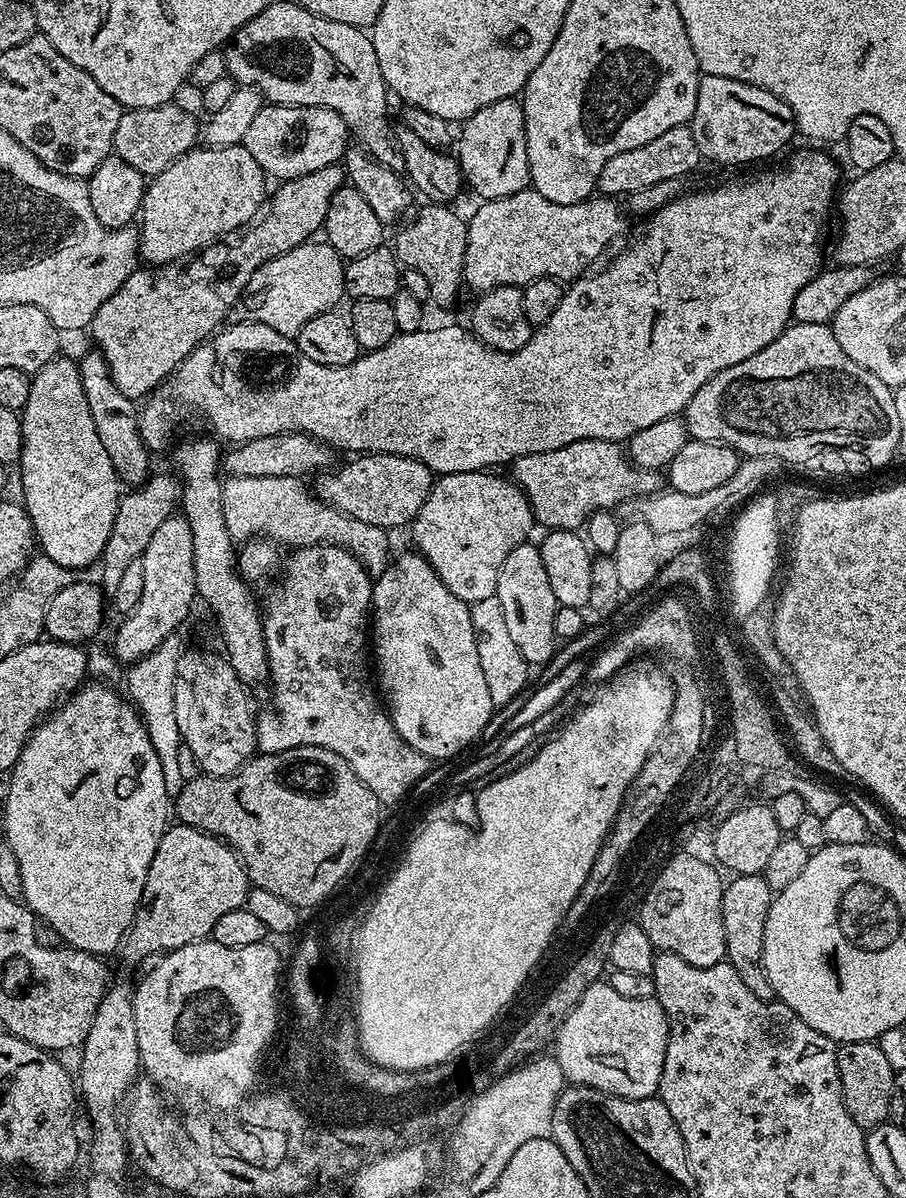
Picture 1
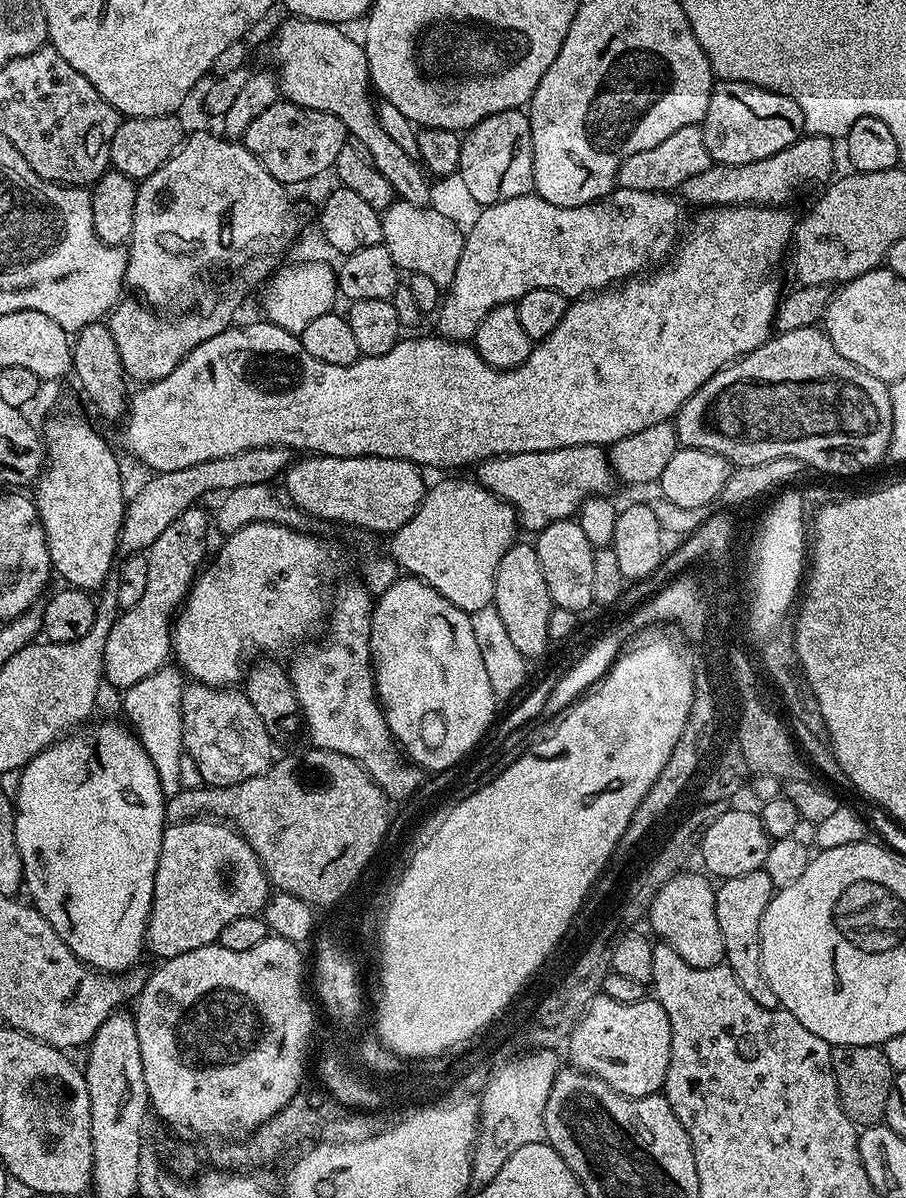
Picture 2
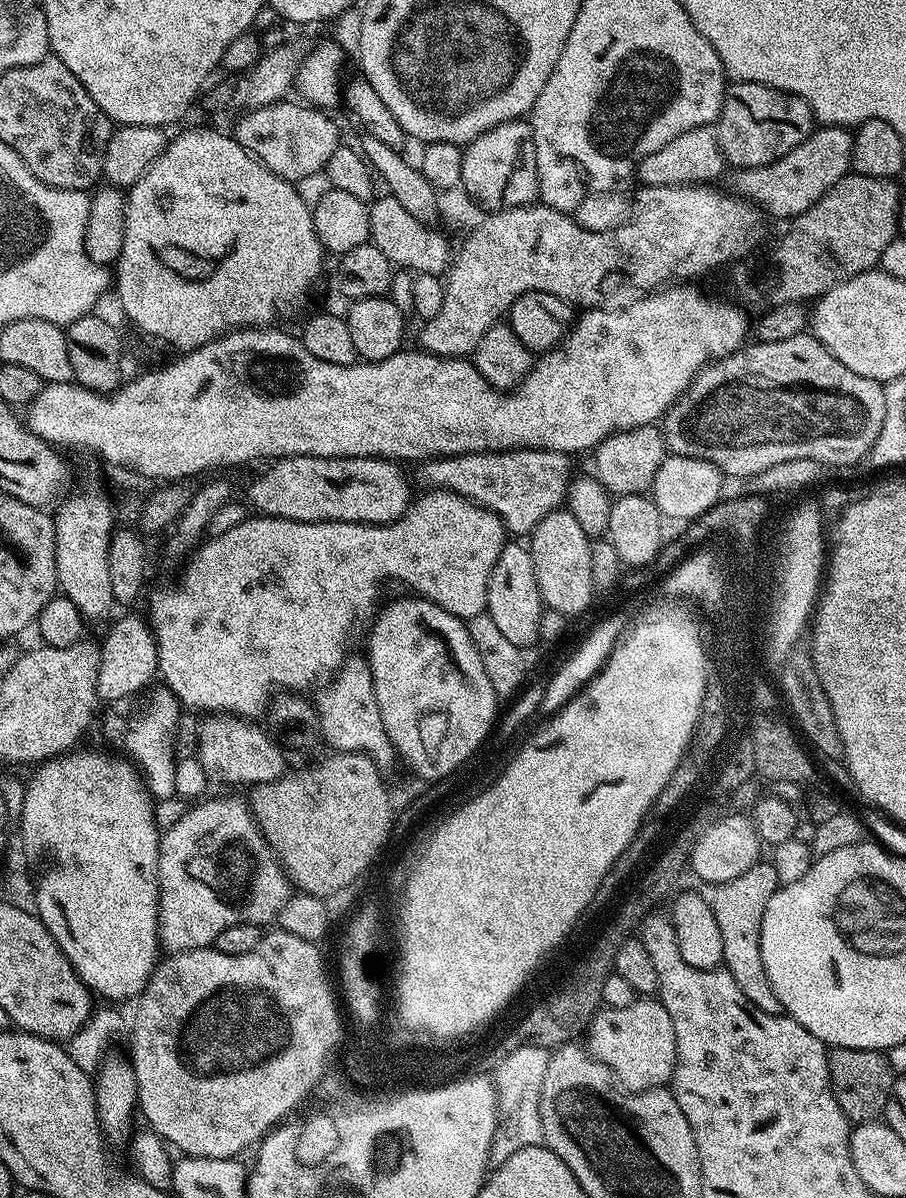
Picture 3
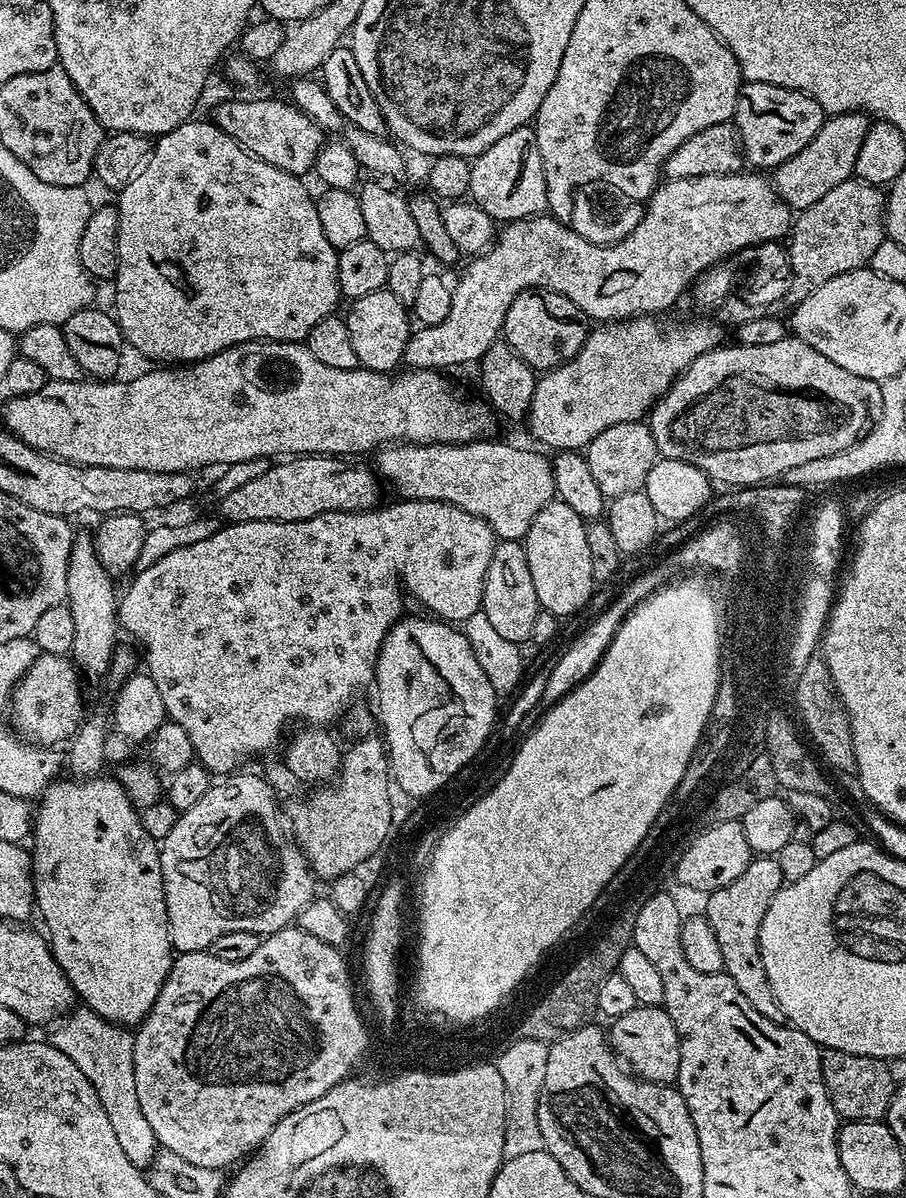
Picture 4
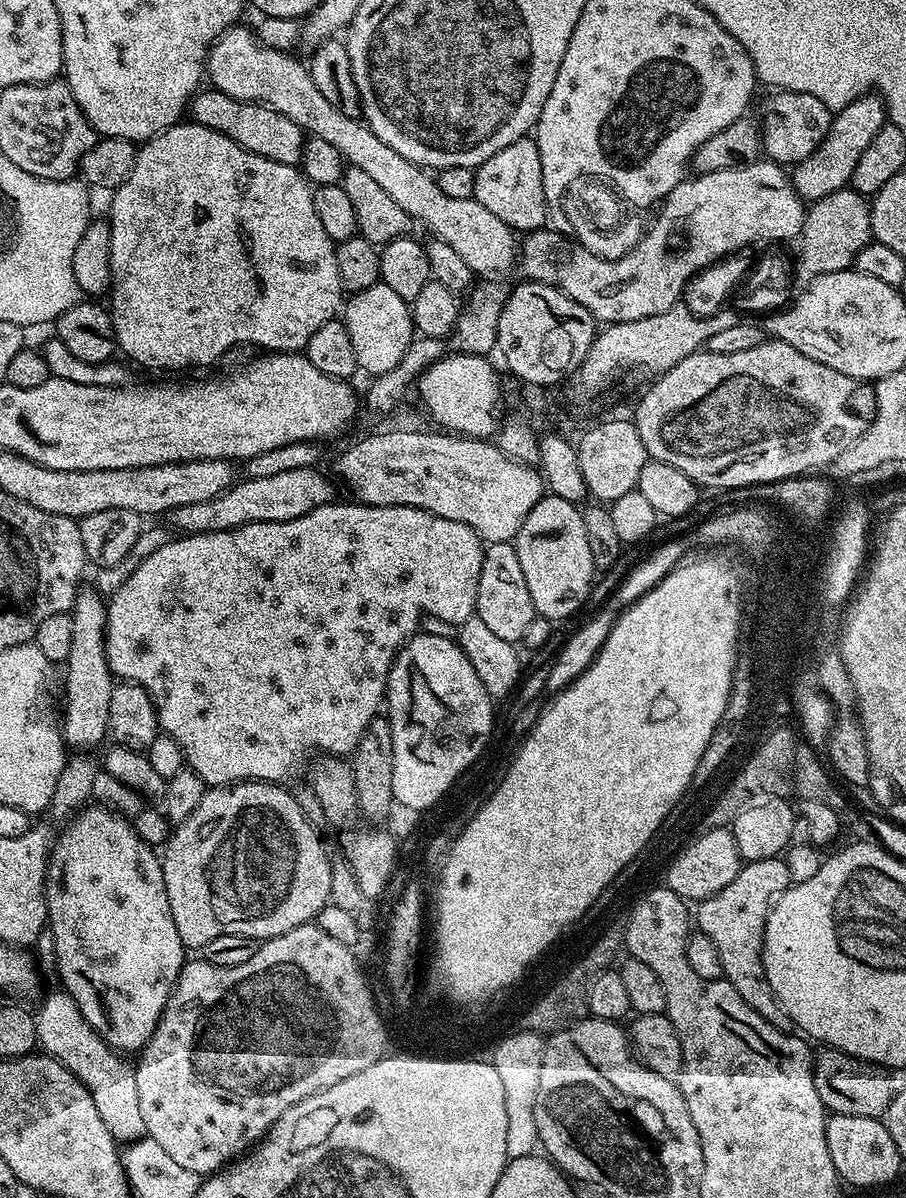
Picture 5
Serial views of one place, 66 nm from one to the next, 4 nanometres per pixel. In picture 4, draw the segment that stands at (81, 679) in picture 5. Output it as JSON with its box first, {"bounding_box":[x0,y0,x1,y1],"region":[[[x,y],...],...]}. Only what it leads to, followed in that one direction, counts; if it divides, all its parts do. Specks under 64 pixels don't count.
{"bounding_box":[66,535,118,680],"region":[[[77,535],[72,541],[70,550],[70,562],[66,570],[66,601],[70,614],[74,617],[74,646],[70,656],[77,668],[85,677],[92,680],[107,677],[108,668],[112,664],[112,656],[116,653],[118,641],[116,641],[116,632],[118,633],[118,588],[114,585],[113,577],[106,574],[102,562],[98,560],[96,553],[96,541],[91,535]]]}

